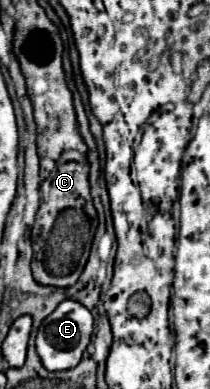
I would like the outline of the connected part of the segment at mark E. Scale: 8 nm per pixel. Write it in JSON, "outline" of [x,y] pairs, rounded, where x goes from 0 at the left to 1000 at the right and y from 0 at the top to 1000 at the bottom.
{"outline":[[[305,771],[229,817],[210,817],[171,864],[171,900],[210,946],[238,956],[352,946],[381,931],[390,905],[410,900],[429,879],[438,838],[448,838],[448,817],[419,792],[400,792],[381,776]]]}

